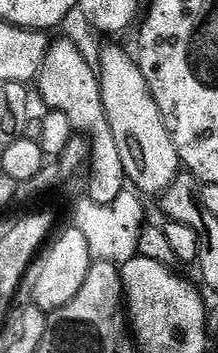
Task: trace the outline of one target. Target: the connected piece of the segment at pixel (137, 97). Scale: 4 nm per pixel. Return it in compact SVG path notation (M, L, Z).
M108 48L100 56L98 75L100 100L108 115L114 142L118 142L127 183L141 197L159 197L180 175L182 165L139 63L120 48Z

